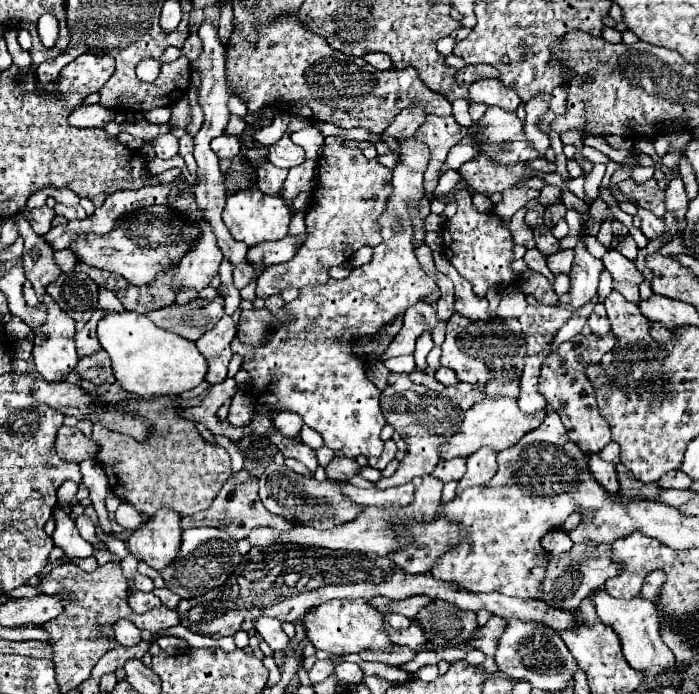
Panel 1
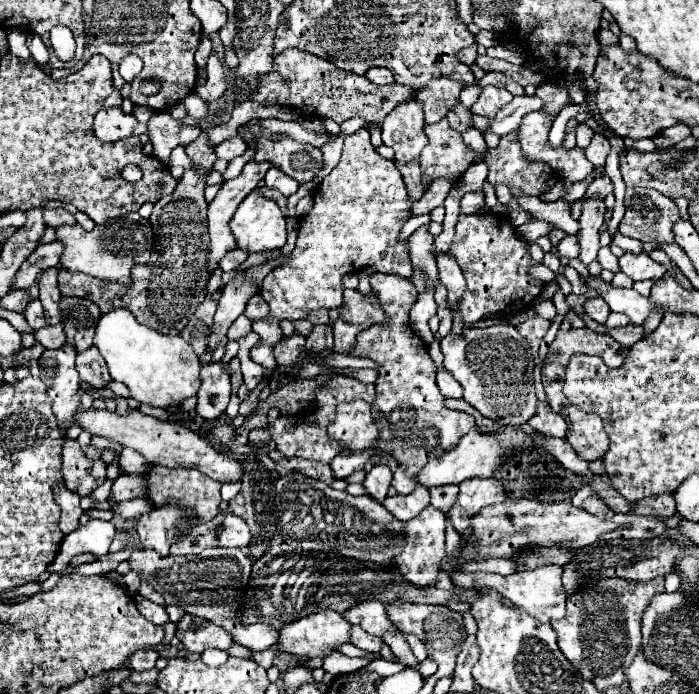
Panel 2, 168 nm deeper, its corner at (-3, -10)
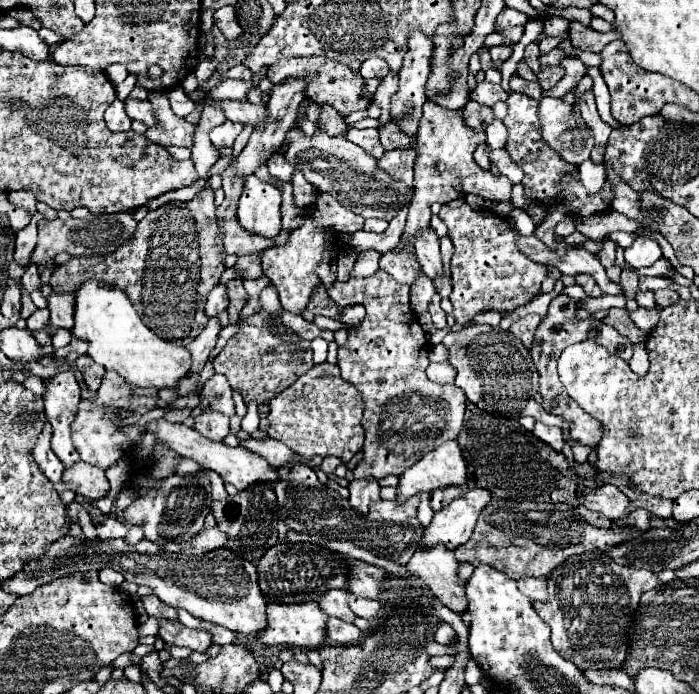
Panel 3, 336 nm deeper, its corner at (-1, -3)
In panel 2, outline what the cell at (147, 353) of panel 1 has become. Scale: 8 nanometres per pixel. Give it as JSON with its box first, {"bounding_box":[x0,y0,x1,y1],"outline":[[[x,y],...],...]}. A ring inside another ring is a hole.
{"bounding_box":[94,308,200,408],"outline":[[[116,308],[100,316],[94,346],[106,360],[112,380],[126,384],[130,396],[138,402],[166,408],[196,396],[200,388],[200,362],[192,346],[180,336],[164,336],[148,326],[142,326],[134,314],[124,308]]]}

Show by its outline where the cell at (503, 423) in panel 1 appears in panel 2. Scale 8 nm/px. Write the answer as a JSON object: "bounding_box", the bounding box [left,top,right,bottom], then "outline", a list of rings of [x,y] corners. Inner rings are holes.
{"bounding_box":[416,426,534,490],"outline":[[[504,426],[504,430],[500,428],[496,434],[480,434],[476,428],[472,428],[464,438],[460,438],[456,448],[448,450],[440,458],[432,458],[420,470],[420,474],[416,476],[416,482],[430,490],[436,486],[460,484],[468,478],[490,478],[490,474],[494,474],[502,466],[502,462],[510,456],[510,452],[520,448],[532,448],[532,446],[534,446],[534,440],[514,426]]]}

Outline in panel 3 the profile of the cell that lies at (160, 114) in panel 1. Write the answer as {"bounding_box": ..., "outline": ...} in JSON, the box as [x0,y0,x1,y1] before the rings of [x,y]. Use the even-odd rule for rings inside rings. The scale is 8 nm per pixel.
{"bounding_box":[104,99,132,131],"outline":[[[116,99],[104,113],[104,121],[106,121],[106,127],[110,131],[130,131],[130,125],[132,125],[132,119],[126,115],[124,111],[124,103],[120,99]]]}

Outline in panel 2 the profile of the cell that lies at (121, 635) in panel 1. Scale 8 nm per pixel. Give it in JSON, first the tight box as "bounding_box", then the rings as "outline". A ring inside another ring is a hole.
{"bounding_box":[128,650,158,670],"outline":[[[138,650],[136,654],[130,656],[128,664],[132,666],[132,670],[150,670],[154,668],[154,654],[158,654],[156,650]]]}

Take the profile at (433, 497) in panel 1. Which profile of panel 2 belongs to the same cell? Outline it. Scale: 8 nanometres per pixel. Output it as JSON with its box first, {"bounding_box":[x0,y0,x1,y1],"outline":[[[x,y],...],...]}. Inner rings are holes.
{"bounding_box":[396,506,444,586],"outline":[[[428,506],[420,516],[408,520],[406,524],[406,544],[402,548],[402,554],[396,558],[396,568],[400,574],[412,582],[414,586],[432,586],[436,582],[436,576],[440,572],[440,562],[444,562],[444,514],[436,510],[434,506]]]}

